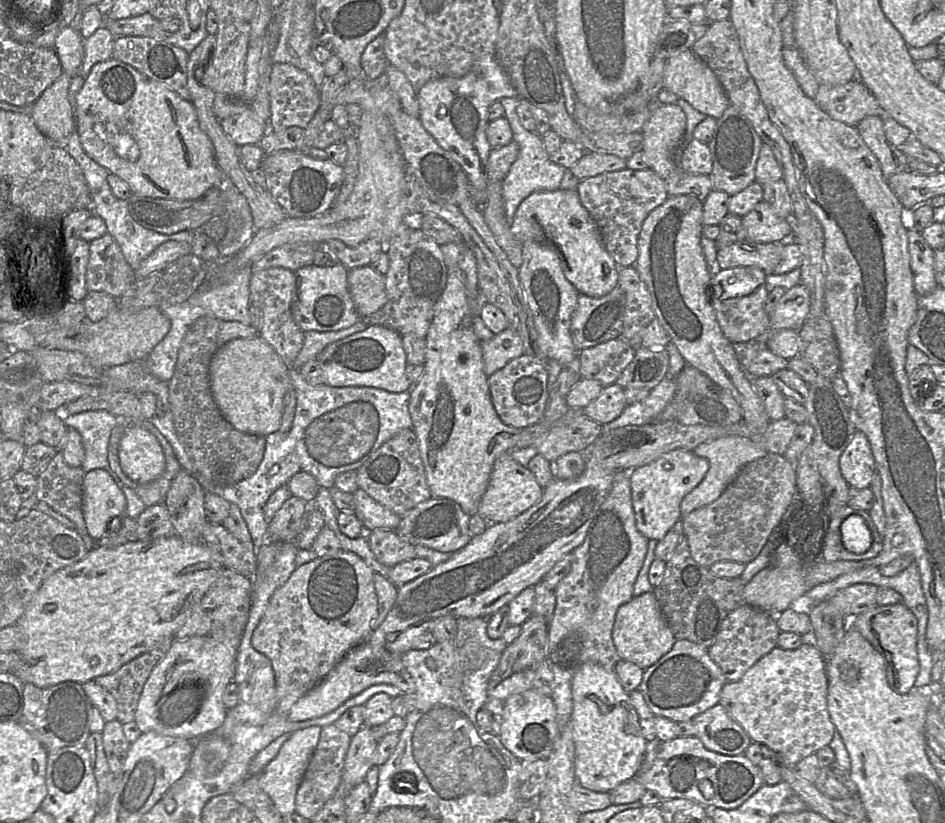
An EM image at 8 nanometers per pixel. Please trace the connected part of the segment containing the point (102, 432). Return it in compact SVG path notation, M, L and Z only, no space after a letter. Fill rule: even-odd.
M103 410L84 411L69 416L61 414L61 420L68 428L76 430L82 438L84 460L81 468L84 473L93 469L103 469L107 473L117 475L108 462L108 442L113 428L128 420L121 420Z

